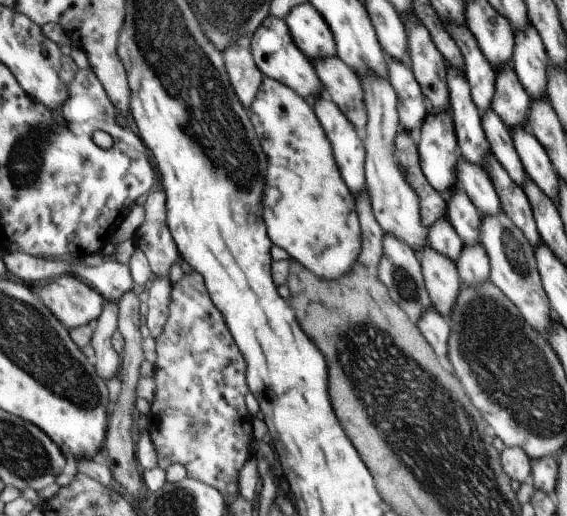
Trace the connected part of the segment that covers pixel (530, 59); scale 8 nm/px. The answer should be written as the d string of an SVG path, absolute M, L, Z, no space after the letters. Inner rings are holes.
M530 26L513 31L512 70L520 80L522 88L530 96L530 102L545 97L547 85L546 64L548 56L540 42L540 36Z

